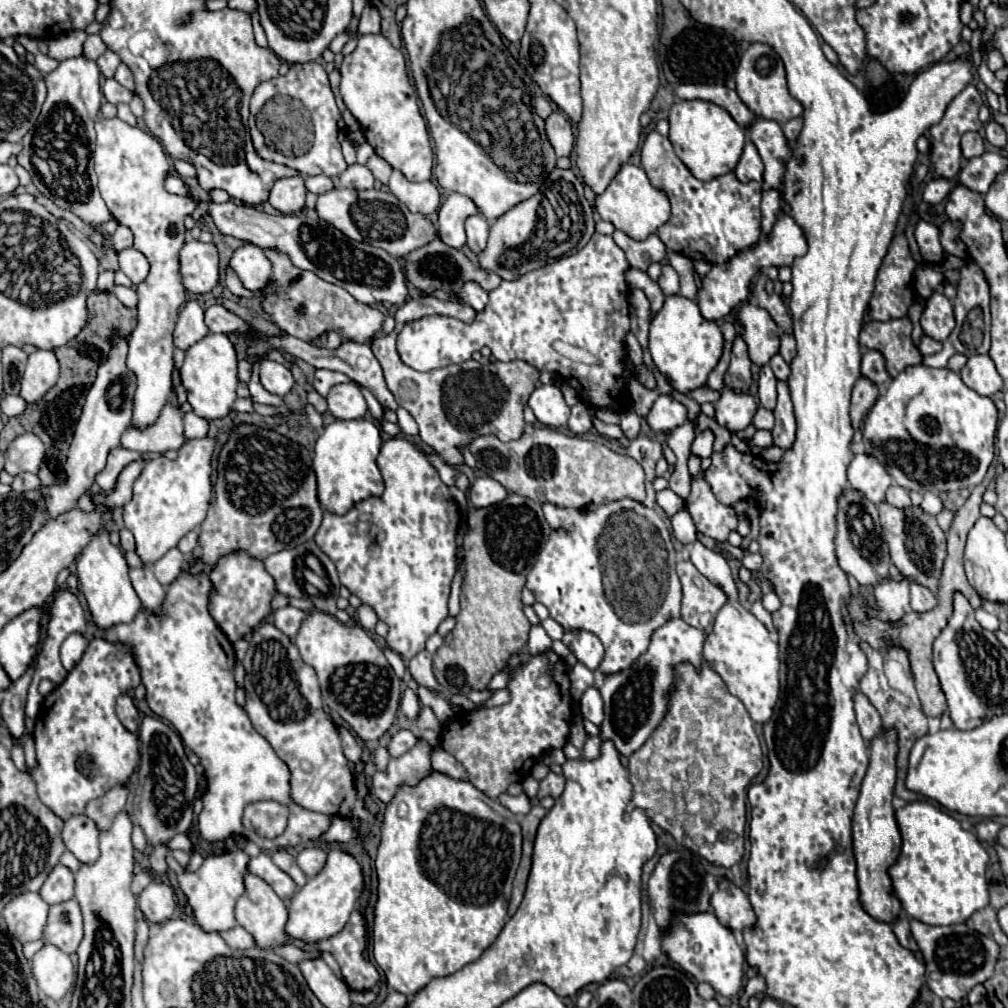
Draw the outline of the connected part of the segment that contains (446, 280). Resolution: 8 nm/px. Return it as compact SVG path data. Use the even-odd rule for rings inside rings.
M435 239L435 241L431 241L429 245L411 251L411 253L405 255L403 259L405 259L405 263L403 263L403 273L405 273L407 283L411 283L413 287L417 287L417 289L423 291L425 295L431 295L431 293L437 291L437 289L449 293L449 291L453 291L453 289L463 287L463 285L469 283L469 281L479 283L485 291L493 291L493 289L499 287L499 283L501 283L501 277L499 277L499 275L495 275L493 271L483 271L483 269L481 269L477 263L473 263L461 249L447 247L441 239Z

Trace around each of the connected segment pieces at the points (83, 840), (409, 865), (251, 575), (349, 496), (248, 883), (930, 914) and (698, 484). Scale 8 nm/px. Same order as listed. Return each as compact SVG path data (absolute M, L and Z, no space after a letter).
M73 815L65 821L65 827L63 827L65 847L81 863L93 863L99 857L97 835L99 835L97 825L87 815Z
M431 771L427 777L423 777L417 785L403 785L395 799L385 807L383 823L381 823L381 843L375 857L377 877L379 877L379 899L375 905L375 925L373 925L373 955L377 965L383 969L387 977L387 985L395 991L407 995L407 999L415 997L431 979L447 977L463 969L467 963L477 961L499 937L501 929L505 927L507 919L507 903L511 897L511 885L521 859L521 827L513 817L501 815L499 811L491 809L485 801L481 791L469 783L469 781L457 781L449 775L443 775L439 771Z
M235 551L219 559L211 569L209 579L215 585L215 593L211 595L211 615L221 631L229 637L229 641L237 641L251 633L271 613L269 603L277 593L273 577L263 569L261 561L251 559L245 551Z
M367 419L335 421L327 425L315 443L313 471L317 475L319 503L323 509L343 515L363 499L383 493L383 477L377 467L377 455L383 445L381 429Z
M251 873L245 875L245 893L239 897L239 901L235 905L235 919L237 919L237 923L245 931L249 931L253 935L255 945L261 947L261 949L275 949L279 945L293 943L293 945L301 949L309 950L309 946L305 942L291 939L285 933L285 923L287 923L287 907L285 907L285 901L279 899L277 893L263 879L259 879L257 875L251 875Z
M927 801L907 803L895 811L895 819L903 847L889 877L907 915L927 925L953 925L965 923L989 903L985 877L989 855L973 831L965 831L957 819Z
M699 471L691 481L691 493L685 499L685 507L699 533L723 543L729 533L737 529L737 513L731 505L723 505L711 491L711 485Z

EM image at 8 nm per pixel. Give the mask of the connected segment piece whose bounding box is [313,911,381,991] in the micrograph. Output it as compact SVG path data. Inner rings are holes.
M353 911L341 933L313 943L313 949L329 951L335 957L349 989L367 991L381 983L379 971L363 955L367 951L367 929L361 911Z

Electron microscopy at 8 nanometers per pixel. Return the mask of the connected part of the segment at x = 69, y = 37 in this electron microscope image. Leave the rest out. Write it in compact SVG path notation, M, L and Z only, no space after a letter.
M69 31L49 41L49 57L53 59L69 59L81 55L81 45L85 41L85 31Z

